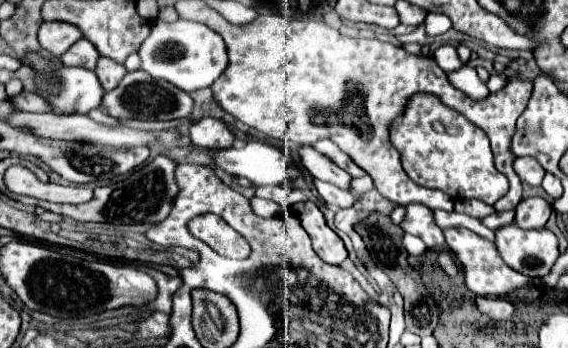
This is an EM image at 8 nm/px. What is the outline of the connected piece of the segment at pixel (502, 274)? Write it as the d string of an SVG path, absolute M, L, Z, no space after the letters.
M449 227L449 229L443 230L443 233L449 249L455 253L455 257L463 265L467 287L475 295L503 295L503 293L509 293L513 289L533 285L533 279L531 277L521 275L521 273L513 271L511 267L507 267L503 263L501 255L495 251L495 243L481 239L479 235L475 235L473 231L469 231L465 227Z

